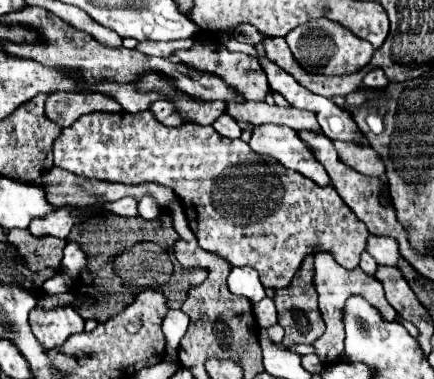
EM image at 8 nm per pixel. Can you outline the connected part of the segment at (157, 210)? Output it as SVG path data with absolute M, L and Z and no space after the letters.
M144 196L138 204L138 212L140 217L145 220L153 220L161 213L161 207L157 201L151 196Z

